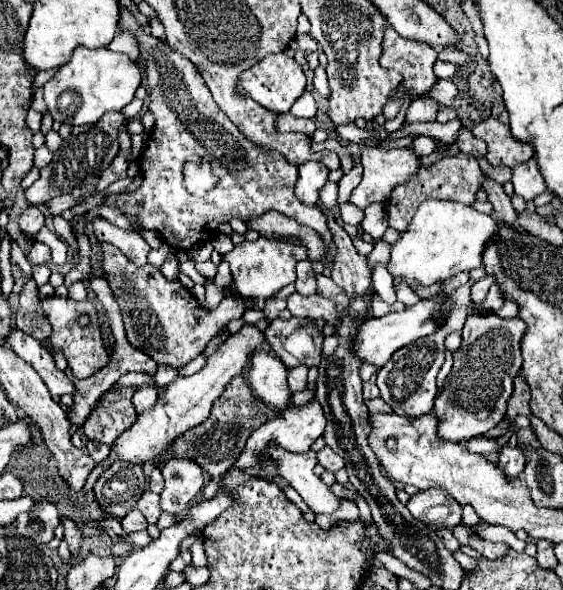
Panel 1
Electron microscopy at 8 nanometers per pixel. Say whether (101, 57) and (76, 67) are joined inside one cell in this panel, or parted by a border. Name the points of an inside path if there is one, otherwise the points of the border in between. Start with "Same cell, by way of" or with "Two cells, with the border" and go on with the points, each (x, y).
Same cell, by way of (88, 61)

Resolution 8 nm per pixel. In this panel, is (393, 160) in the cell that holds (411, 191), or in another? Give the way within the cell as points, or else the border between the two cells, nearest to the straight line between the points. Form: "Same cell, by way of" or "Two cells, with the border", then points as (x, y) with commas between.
Two cells, with the border (384, 202), (390, 197), (392, 190), (415, 178), (421, 165)

